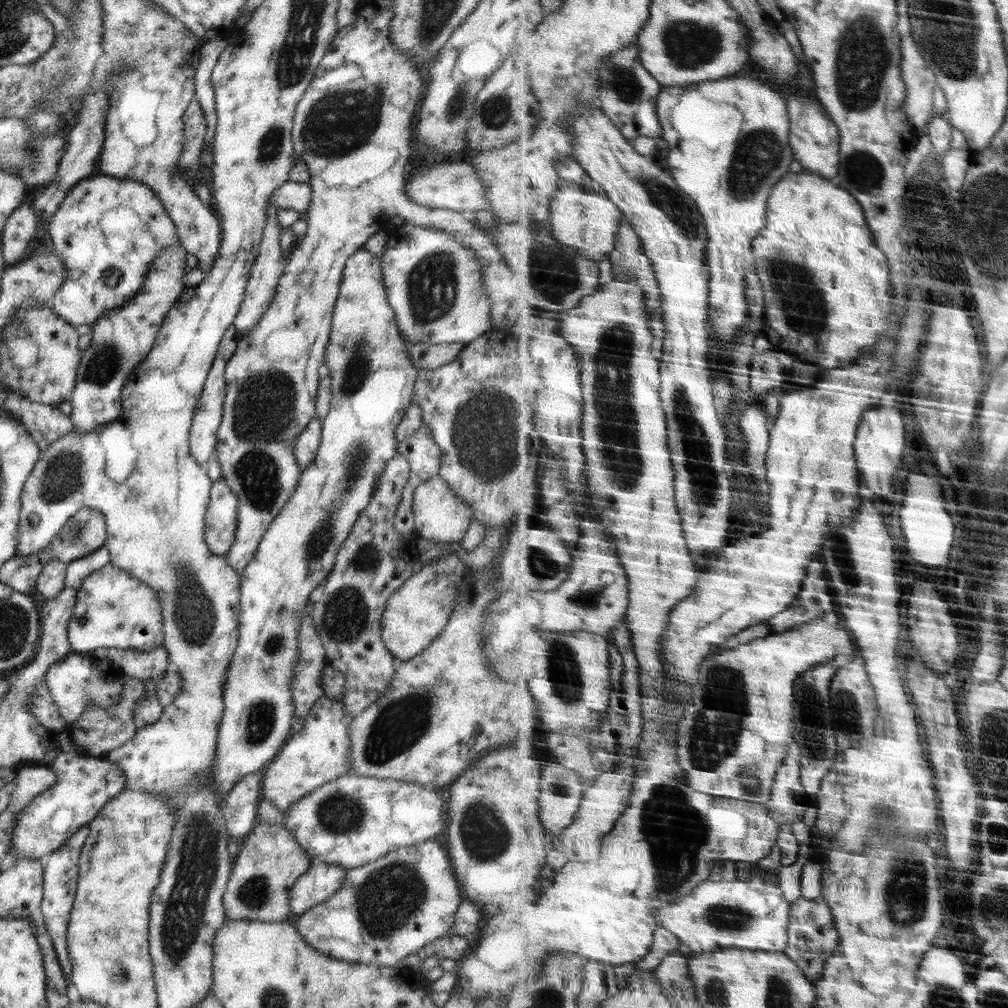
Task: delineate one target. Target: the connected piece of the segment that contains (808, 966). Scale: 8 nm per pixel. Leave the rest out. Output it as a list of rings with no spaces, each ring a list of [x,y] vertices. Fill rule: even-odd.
[[[824,895],[814,900],[802,897],[793,902],[791,915],[789,945],[785,953],[802,966],[802,970],[808,974],[808,978],[812,978],[814,982],[822,980],[824,968],[826,968],[824,960],[834,956],[834,950],[840,946],[840,931],[834,909]]]

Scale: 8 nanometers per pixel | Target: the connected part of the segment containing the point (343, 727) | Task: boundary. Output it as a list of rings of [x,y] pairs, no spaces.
[[[326,695],[318,699],[306,716],[302,730],[292,733],[284,746],[281,746],[279,753],[265,767],[261,780],[262,796],[284,813],[291,804],[300,800],[300,797],[327,782],[350,774],[351,740],[348,725],[353,718],[354,716],[345,710],[343,699],[332,700]]]

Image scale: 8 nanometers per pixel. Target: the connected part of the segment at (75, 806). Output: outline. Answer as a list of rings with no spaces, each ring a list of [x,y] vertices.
[[[60,751],[51,764],[56,773],[54,786],[37,794],[19,812],[11,840],[11,854],[15,858],[42,858],[60,848],[74,833],[100,812],[118,793],[125,790],[121,770],[106,756],[90,757]]]

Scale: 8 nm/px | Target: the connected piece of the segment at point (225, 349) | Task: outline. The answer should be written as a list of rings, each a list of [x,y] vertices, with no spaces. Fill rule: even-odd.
[[[234,325],[230,326],[224,331],[224,336],[220,340],[220,346],[218,346],[214,362],[212,363],[211,369],[207,374],[205,385],[200,395],[199,401],[196,403],[194,409],[194,416],[191,422],[189,430],[189,451],[190,454],[196,459],[196,462],[204,464],[208,463],[210,456],[214,454],[216,443],[217,443],[217,432],[222,420],[223,415],[223,402],[225,392],[227,389],[227,382],[225,379],[225,368],[228,359],[234,355],[237,346],[237,334]]]

